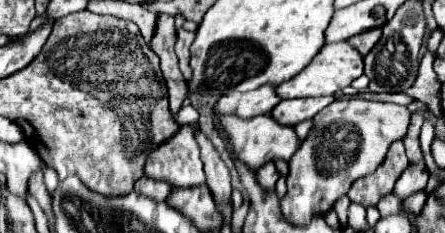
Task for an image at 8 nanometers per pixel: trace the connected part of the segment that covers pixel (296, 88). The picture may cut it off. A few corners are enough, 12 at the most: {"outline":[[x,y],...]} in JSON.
{"outline":[[347,41],[275,87],[281,99],[335,95],[363,75]]}

